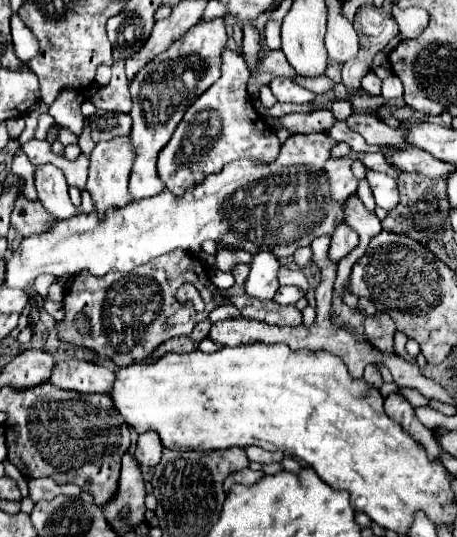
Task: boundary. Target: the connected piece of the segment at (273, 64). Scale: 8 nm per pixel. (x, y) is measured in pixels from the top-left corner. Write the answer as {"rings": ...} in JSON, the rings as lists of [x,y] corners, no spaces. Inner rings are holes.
{"rings":[[[269,51],[267,57],[263,57],[259,61],[257,73],[249,79],[249,95],[257,97],[259,95],[259,87],[263,83],[267,85],[267,81],[275,79],[275,77],[297,77],[293,67],[289,67],[283,51]]]}

